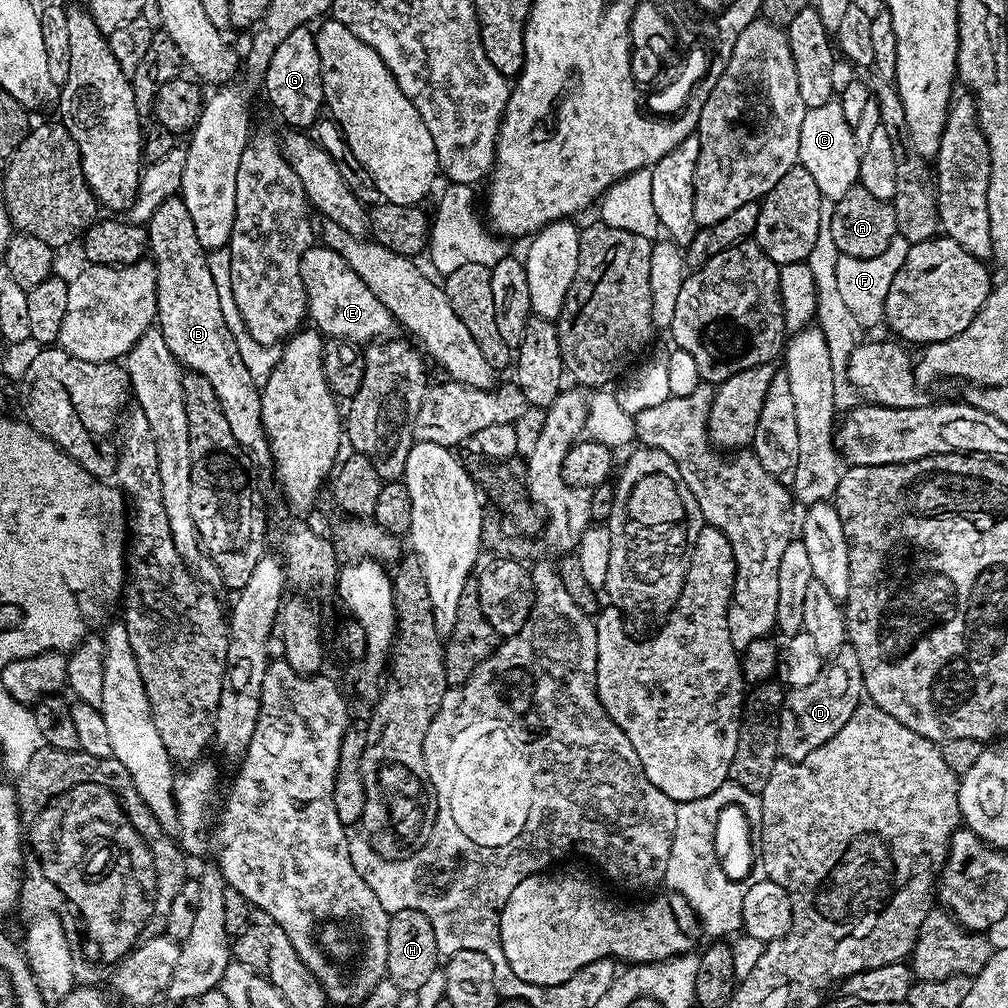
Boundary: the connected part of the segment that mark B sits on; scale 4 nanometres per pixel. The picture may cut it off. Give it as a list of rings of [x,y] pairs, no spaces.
[[[179,195],[170,197],[158,206],[146,227],[150,258],[156,265],[158,282],[155,323],[166,340],[166,345],[181,366],[202,374],[202,378],[206,378],[210,386],[214,386],[214,394],[218,394],[218,402],[222,402],[222,414],[226,414],[226,423],[234,438],[238,438],[244,451],[252,457],[253,465],[260,470],[271,469],[272,448],[268,445],[268,435],[262,422],[261,385],[250,378],[250,370],[246,370],[246,362],[242,362],[242,354],[238,354],[238,342],[222,314],[222,302],[218,298],[218,276],[212,273],[212,268],[208,265],[209,253],[202,242],[198,242],[198,234],[194,234],[194,221],[190,218],[190,210],[186,210],[186,202]]]

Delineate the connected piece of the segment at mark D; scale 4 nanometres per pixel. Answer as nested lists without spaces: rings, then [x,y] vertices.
[[[851,646],[839,648],[834,655],[827,657],[822,671],[810,686],[788,688],[784,693],[784,701],[780,704],[776,733],[778,734],[778,753],[786,760],[801,760],[822,746],[822,742],[830,742],[846,722],[850,722],[850,714],[862,702],[865,695],[862,666],[858,662],[858,654]]]

